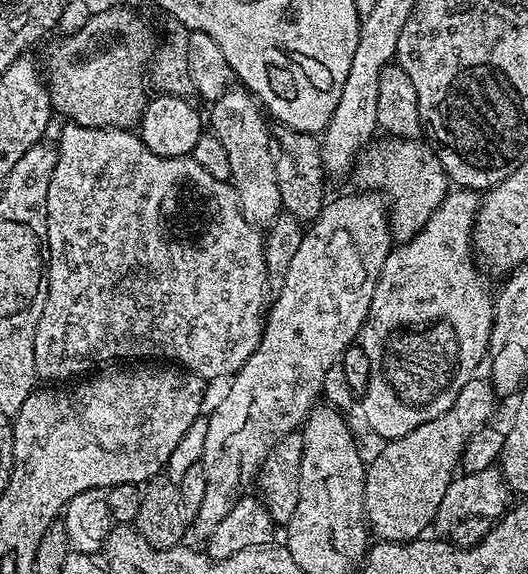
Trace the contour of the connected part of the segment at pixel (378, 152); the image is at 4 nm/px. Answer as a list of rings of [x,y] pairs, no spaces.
[[[376,139],[360,152],[353,177],[360,184],[360,189],[374,190],[386,197],[389,201],[391,235],[396,241],[406,242],[423,229],[447,197],[447,171],[441,166],[434,147],[426,148],[419,140],[382,139]]]

